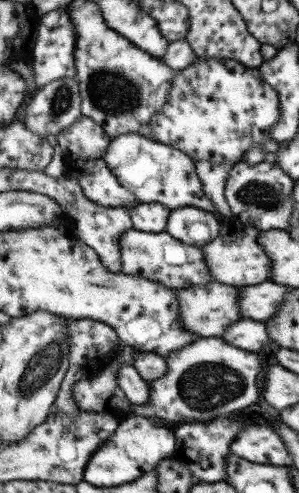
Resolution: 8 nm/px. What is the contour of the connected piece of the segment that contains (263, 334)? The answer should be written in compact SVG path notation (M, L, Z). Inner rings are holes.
M246 317L227 325L221 333L221 338L228 345L254 353L257 353L261 347L271 342L263 322L254 321Z

